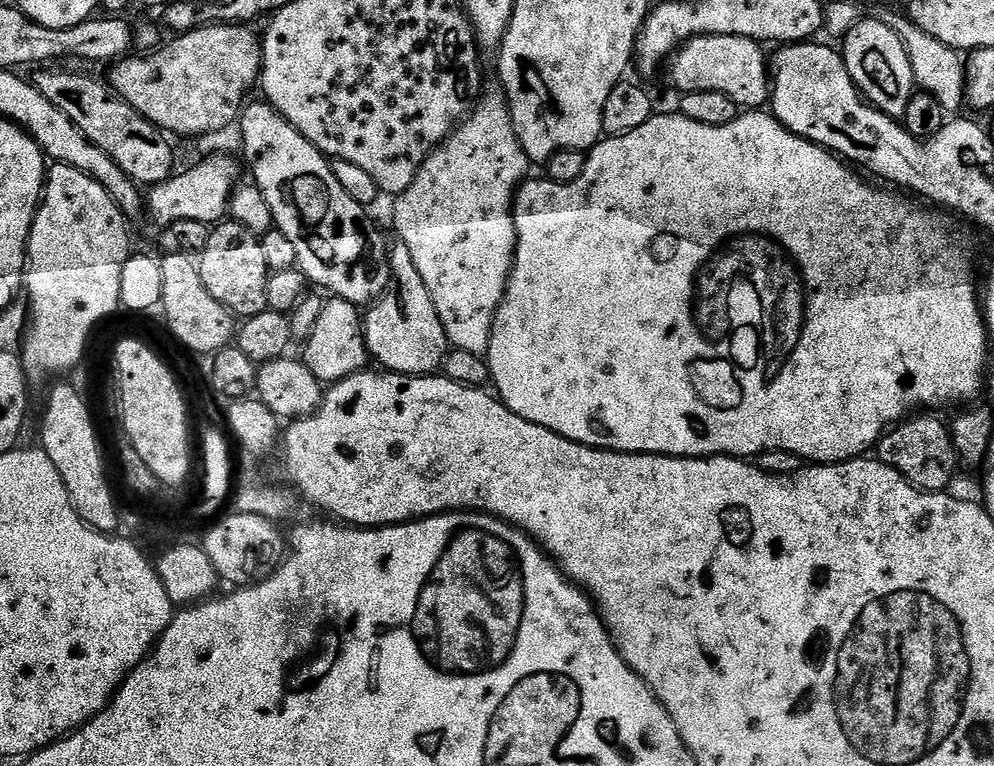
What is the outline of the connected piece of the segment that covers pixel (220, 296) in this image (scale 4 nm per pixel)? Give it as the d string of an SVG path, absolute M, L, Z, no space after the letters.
M221 222L209 231L206 250L199 253L198 267L202 286L236 318L257 316L269 311L266 302L266 286L269 271L266 253L262 250L262 239L246 226L235 222Z

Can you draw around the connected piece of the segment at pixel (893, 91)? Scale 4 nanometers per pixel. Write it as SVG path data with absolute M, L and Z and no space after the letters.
M862 18L844 36L842 55L846 70L850 70L852 80L860 89L861 96L880 112L888 116L902 118L906 114L907 104L914 95L914 73L908 51L904 43L878 18Z

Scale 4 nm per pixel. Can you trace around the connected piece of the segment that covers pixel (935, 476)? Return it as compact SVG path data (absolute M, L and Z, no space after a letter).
M916 414L901 420L880 437L874 448L875 459L898 470L898 474L902 474L922 492L945 491L958 469L958 457L949 425L945 421L943 424L936 416L939 415Z

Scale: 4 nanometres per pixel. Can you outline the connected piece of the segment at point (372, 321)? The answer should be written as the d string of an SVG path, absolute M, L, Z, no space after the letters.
M396 242L390 248L392 283L387 292L363 313L364 341L368 355L381 369L400 372L403 376L430 376L441 371L450 345L448 335L434 310L434 298L410 258L410 250Z

